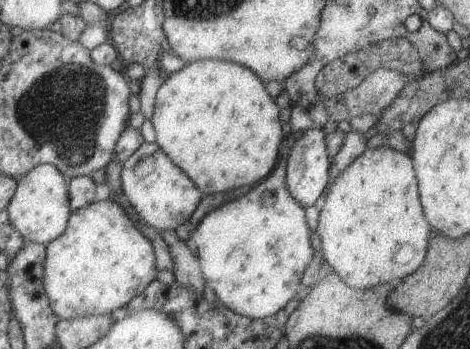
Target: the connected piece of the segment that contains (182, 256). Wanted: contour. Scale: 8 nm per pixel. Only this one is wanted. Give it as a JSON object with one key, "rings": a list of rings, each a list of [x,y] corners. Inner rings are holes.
{"rings":[[[174,229],[160,231],[162,241],[168,246],[173,261],[173,274],[179,286],[202,294],[205,281],[199,270],[196,256],[188,250],[185,242],[178,240]]]}

